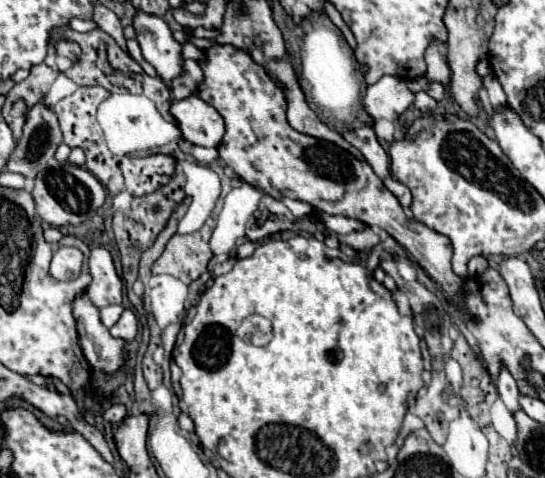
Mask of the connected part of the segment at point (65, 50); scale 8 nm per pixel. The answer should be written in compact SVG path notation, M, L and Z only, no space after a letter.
M60 41L60 43L56 45L56 51L58 51L58 55L68 57L72 63L74 63L74 59L78 59L78 55L82 53L80 47L78 47L78 43L72 43L72 41Z

